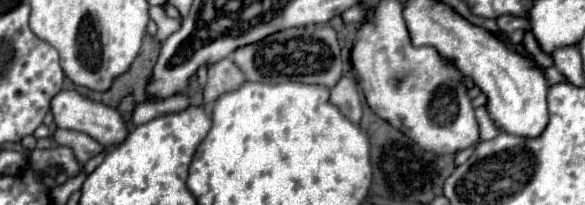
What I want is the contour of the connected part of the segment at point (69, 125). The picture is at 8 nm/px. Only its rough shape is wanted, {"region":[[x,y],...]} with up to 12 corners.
{"region":[[59,91],[51,111],[59,129],[87,133],[105,149],[129,135],[115,109]]}

